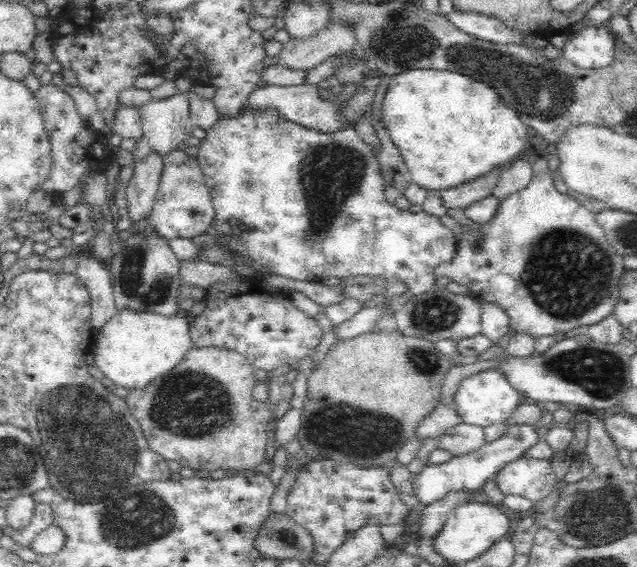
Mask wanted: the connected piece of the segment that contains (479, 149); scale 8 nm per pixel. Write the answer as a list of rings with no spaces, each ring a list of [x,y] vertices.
[[[408,69],[390,76],[389,83],[382,99],[383,125],[400,150],[413,182],[428,191],[456,187],[480,177],[494,166],[516,159],[526,147],[529,127],[490,83],[444,69]]]

